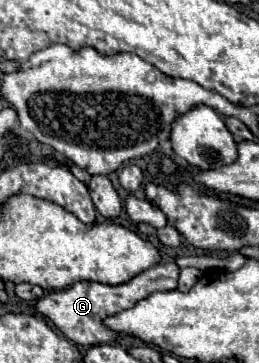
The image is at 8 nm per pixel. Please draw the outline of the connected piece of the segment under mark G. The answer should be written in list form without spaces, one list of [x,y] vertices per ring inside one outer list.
[[[168,262],[168,264],[154,266],[120,286],[108,286],[108,284],[100,284],[100,282],[76,282],[70,288],[56,290],[56,292],[42,296],[36,302],[36,312],[46,316],[48,320],[52,320],[54,326],[74,344],[80,344],[80,346],[108,344],[108,342],[114,342],[120,338],[120,332],[114,332],[104,326],[104,320],[108,316],[114,316],[122,310],[132,308],[136,302],[148,298],[152,292],[176,290],[178,276],[180,276],[180,268],[174,262]]]

